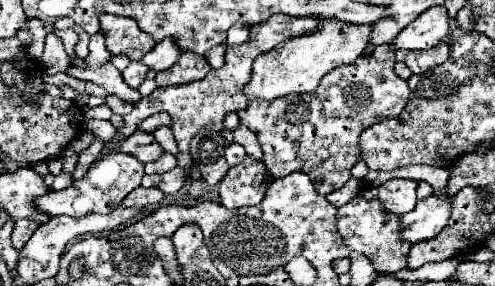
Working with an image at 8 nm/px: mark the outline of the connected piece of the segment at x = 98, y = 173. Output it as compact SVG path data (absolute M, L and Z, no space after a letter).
M114 152L114 154L108 154L108 156L100 158L98 162L94 162L88 168L86 176L82 176L82 180L74 180L70 188L66 188L62 192L44 194L44 196L36 198L34 204L36 204L36 208L40 208L42 212L46 212L50 216L66 214L72 218L80 218L80 216L86 216L92 212L108 214L120 206L120 202L130 194L130 190L140 186L142 176L144 176L144 164L142 162L138 162L134 156Z

